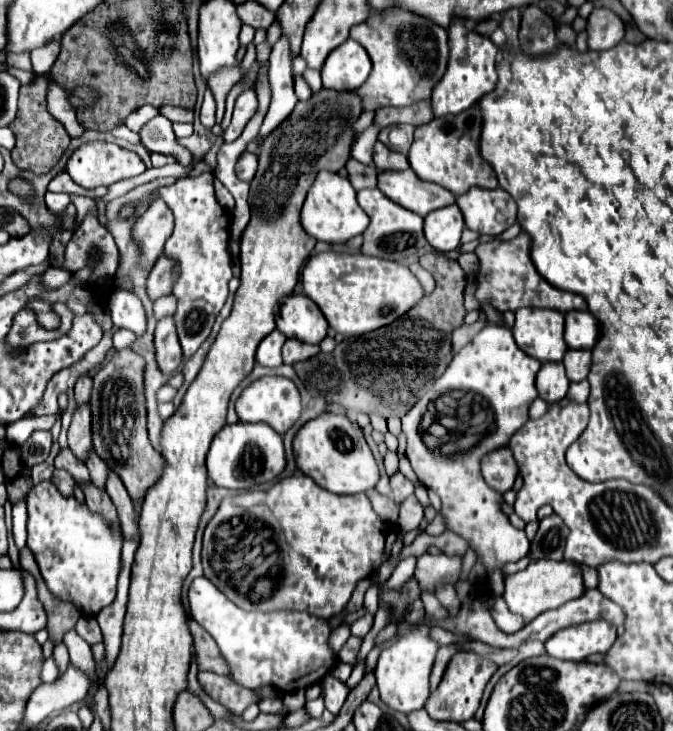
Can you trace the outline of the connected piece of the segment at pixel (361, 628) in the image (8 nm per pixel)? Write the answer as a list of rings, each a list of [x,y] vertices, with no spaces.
[[[363,616],[361,620],[351,624],[351,634],[357,638],[365,638],[365,634],[371,630],[371,626],[373,626],[373,616]]]

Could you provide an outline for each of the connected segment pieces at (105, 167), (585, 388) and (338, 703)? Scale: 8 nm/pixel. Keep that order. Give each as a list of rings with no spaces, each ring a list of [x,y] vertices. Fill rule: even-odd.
[[[87,142],[87,144],[81,144],[73,154],[71,158],[67,160],[67,168],[69,176],[73,178],[73,182],[77,182],[79,186],[83,188],[97,188],[97,186],[111,186],[123,178],[133,178],[133,176],[139,176],[145,172],[145,164],[143,160],[131,152],[131,150],[125,150],[117,144],[109,144],[109,142]]]
[[[583,380],[583,382],[575,382],[569,386],[569,392],[567,392],[567,398],[575,404],[583,404],[587,402],[589,398],[589,382]]]
[[[331,674],[323,678],[323,684],[325,684],[325,708],[331,712],[331,714],[339,714],[347,694],[349,694],[349,688],[339,682],[337,678],[333,678]]]

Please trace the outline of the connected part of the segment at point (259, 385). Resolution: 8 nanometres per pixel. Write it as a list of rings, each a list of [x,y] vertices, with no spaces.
[[[261,376],[243,388],[235,402],[235,410],[241,422],[263,422],[271,426],[277,434],[285,434],[301,414],[301,398],[295,384],[283,376]]]

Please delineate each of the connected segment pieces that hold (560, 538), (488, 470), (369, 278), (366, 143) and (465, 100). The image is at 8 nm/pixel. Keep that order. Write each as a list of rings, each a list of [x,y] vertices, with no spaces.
[[[551,514],[541,520],[535,540],[531,542],[531,554],[535,554],[537,560],[541,558],[563,560],[563,548],[567,536],[569,536],[567,524],[557,514]]]
[[[505,446],[505,448],[497,448],[491,454],[487,454],[481,462],[481,472],[485,482],[495,488],[497,492],[507,492],[511,490],[515,478],[517,478],[517,462],[513,458],[513,452]]]
[[[321,252],[303,268],[303,290],[319,306],[329,326],[345,336],[359,336],[395,322],[425,296],[411,270],[397,262],[349,252]]]
[[[371,124],[365,131],[359,133],[351,147],[351,157],[365,165],[373,163],[373,147],[377,141],[380,129]]]
[[[453,18],[447,32],[449,32],[449,64],[445,76],[435,86],[431,98],[435,116],[459,114],[471,108],[479,98],[483,98],[497,86],[497,70],[495,70],[497,46],[491,42],[491,38],[481,36],[475,30],[469,30],[465,26],[465,18]]]

